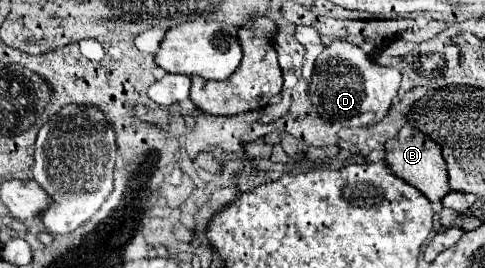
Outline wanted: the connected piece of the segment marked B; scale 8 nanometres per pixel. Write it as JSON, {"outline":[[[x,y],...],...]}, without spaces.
{"outline":[[[405,125],[397,133],[397,137],[385,143],[385,163],[389,165],[391,171],[395,171],[397,177],[417,187],[429,201],[439,201],[451,191],[447,183],[447,167],[441,155],[441,147],[411,125]]]}

